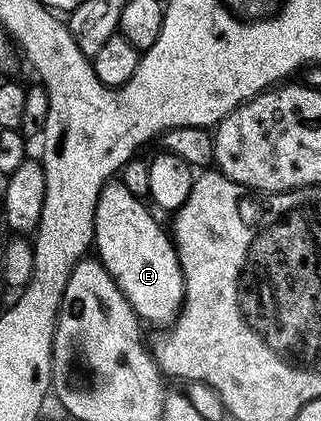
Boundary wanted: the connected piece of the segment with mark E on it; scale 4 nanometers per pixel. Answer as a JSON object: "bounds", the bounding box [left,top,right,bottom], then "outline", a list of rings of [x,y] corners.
{"bounds":[94,184,184,326],"outline":[[[105,184],[96,207],[94,252],[141,321],[168,326],[184,305],[184,275],[171,235],[165,225],[163,228],[152,217],[153,209],[144,203],[141,197],[130,194],[124,184]]]}

